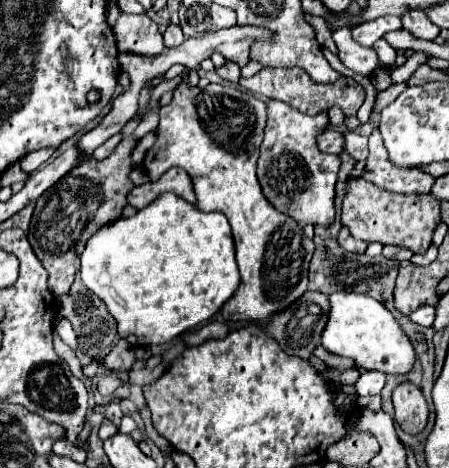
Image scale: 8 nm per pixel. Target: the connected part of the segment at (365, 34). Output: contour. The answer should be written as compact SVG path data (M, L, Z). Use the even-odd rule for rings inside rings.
M385 16L385 18L377 18L373 22L363 22L359 26L353 28L353 40L359 42L361 46L373 46L375 40L379 40L383 34L391 32L391 30L401 30L401 18L393 18L393 16Z

